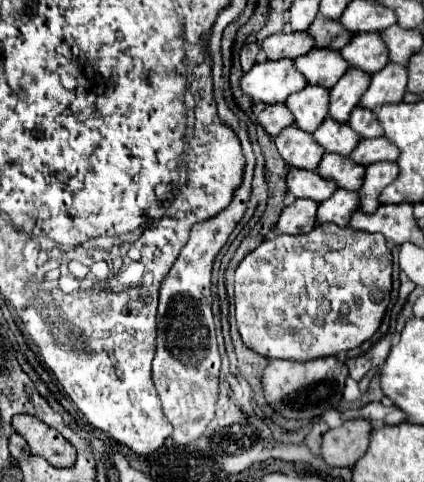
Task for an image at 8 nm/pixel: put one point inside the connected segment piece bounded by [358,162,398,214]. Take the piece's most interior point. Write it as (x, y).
(377, 176)

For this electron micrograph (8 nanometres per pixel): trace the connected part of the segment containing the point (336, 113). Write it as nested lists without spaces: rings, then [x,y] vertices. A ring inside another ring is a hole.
[[[348,70],[334,88],[330,88],[330,106],[328,114],[336,122],[348,122],[352,108],[360,100],[360,94],[368,88],[368,76],[358,70]]]

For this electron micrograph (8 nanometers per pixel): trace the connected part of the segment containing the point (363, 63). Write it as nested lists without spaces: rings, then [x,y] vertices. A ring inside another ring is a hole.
[[[380,32],[356,34],[340,50],[340,54],[352,68],[360,68],[366,74],[374,74],[376,70],[382,70],[388,64],[384,42],[380,42]]]

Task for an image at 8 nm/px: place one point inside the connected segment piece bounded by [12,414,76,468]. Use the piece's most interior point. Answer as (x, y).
(44, 441)

